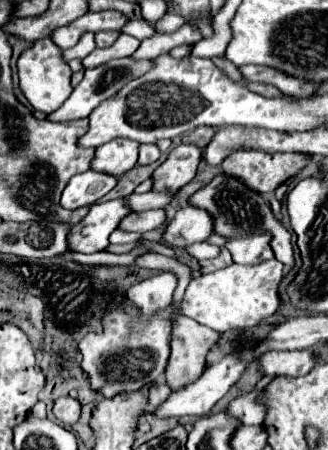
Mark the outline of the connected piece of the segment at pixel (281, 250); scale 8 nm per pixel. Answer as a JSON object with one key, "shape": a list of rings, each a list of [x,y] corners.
{"shape":[[[216,176],[210,184],[206,184],[204,188],[200,188],[192,198],[190,204],[208,210],[210,214],[214,214],[214,230],[216,234],[228,236],[228,238],[238,238],[238,236],[246,236],[246,234],[260,234],[262,230],[270,230],[274,234],[272,238],[272,250],[276,254],[276,260],[280,260],[284,266],[294,266],[294,250],[290,244],[290,236],[288,230],[274,218],[270,206],[266,204],[266,200],[256,194],[254,190],[240,186],[242,182],[238,182],[236,178],[226,178],[226,176]]]}

